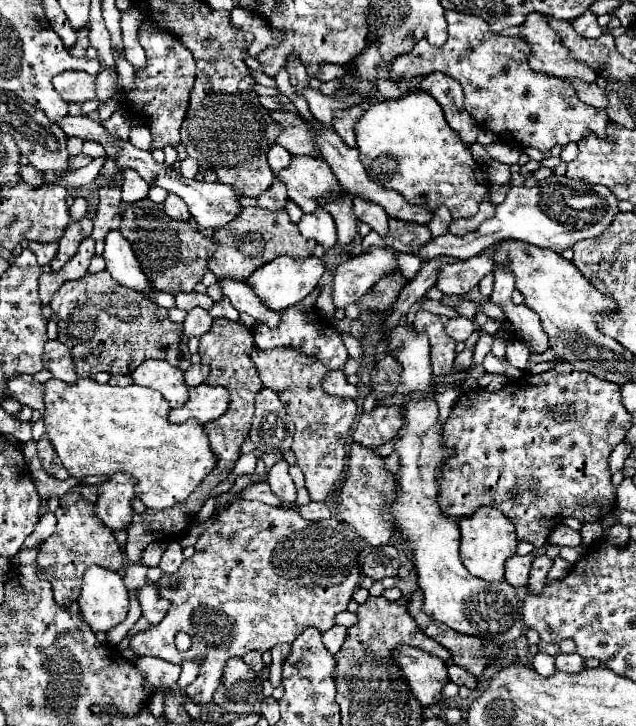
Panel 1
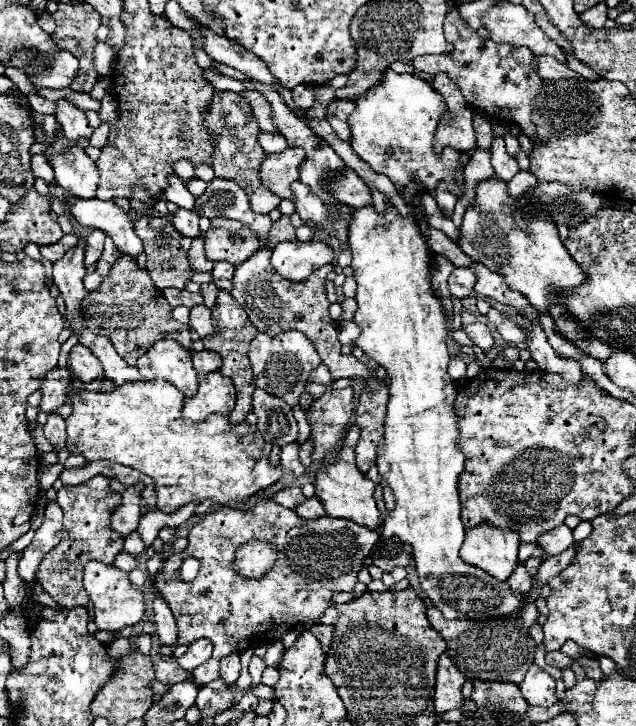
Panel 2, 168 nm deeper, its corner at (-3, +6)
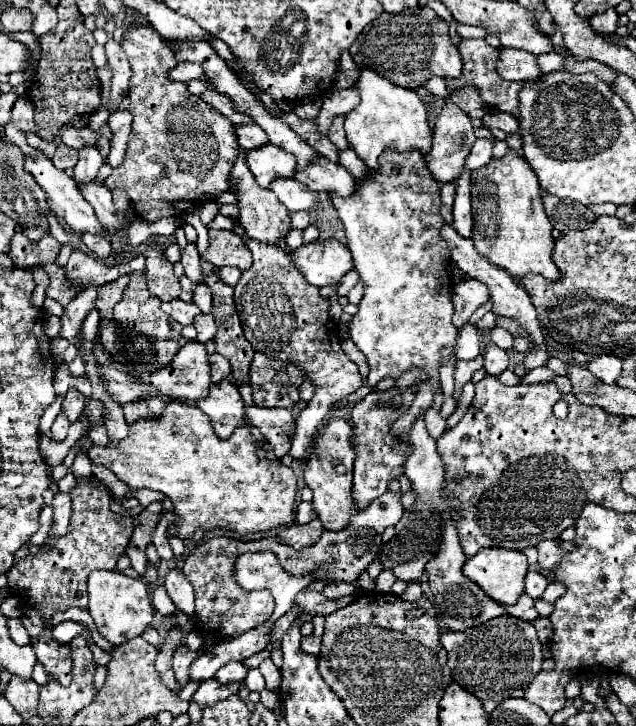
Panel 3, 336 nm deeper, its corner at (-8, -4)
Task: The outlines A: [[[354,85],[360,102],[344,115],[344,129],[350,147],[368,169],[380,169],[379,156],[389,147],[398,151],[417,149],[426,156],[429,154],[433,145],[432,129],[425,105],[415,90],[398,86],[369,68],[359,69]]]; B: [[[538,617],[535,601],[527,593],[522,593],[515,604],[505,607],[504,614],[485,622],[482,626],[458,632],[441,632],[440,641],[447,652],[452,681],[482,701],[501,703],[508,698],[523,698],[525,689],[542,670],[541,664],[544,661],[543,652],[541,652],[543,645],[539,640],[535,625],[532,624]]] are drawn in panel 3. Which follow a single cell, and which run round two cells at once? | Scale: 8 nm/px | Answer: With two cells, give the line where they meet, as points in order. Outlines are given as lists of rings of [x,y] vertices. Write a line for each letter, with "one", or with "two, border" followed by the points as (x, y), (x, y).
A: one
B: two, border (504, 612), (506, 611), (514, 617), (526, 619), (531, 623)

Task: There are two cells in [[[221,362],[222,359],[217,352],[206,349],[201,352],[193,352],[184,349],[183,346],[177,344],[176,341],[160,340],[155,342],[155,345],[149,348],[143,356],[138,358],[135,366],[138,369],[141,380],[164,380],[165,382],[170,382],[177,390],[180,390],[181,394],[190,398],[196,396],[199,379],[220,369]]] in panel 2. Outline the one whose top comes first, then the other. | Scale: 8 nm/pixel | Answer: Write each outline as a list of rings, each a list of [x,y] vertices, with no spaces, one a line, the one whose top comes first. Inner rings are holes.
[[[173,340],[155,342],[135,364],[141,380],[170,382],[185,397],[196,396],[199,379],[192,362],[192,351]]]
[[[204,349],[201,352],[192,351],[192,362],[194,370],[197,372],[197,378],[201,379],[220,369],[222,359],[217,352]]]

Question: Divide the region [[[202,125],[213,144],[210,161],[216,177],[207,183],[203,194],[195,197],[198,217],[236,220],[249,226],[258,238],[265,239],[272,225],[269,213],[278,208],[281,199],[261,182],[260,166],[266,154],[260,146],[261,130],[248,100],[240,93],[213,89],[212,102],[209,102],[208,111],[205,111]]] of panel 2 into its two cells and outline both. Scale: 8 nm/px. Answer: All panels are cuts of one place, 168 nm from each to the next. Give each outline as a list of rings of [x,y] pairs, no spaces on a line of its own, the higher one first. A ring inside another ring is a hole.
[[[213,89],[212,102],[209,102],[208,111],[204,114],[206,133],[212,141],[213,150],[210,156],[211,165],[214,167],[216,177],[227,178],[244,187],[252,210],[258,214],[269,214],[280,205],[280,196],[270,190],[270,187],[261,182],[260,166],[266,154],[259,143],[260,127],[252,114],[251,106],[236,92],[220,91]]]
[[[227,178],[213,179],[207,183],[206,191],[195,197],[195,211],[198,217],[208,220],[217,217],[236,220],[249,226],[258,238],[265,239],[272,225],[269,214],[258,214],[252,210],[244,187]]]

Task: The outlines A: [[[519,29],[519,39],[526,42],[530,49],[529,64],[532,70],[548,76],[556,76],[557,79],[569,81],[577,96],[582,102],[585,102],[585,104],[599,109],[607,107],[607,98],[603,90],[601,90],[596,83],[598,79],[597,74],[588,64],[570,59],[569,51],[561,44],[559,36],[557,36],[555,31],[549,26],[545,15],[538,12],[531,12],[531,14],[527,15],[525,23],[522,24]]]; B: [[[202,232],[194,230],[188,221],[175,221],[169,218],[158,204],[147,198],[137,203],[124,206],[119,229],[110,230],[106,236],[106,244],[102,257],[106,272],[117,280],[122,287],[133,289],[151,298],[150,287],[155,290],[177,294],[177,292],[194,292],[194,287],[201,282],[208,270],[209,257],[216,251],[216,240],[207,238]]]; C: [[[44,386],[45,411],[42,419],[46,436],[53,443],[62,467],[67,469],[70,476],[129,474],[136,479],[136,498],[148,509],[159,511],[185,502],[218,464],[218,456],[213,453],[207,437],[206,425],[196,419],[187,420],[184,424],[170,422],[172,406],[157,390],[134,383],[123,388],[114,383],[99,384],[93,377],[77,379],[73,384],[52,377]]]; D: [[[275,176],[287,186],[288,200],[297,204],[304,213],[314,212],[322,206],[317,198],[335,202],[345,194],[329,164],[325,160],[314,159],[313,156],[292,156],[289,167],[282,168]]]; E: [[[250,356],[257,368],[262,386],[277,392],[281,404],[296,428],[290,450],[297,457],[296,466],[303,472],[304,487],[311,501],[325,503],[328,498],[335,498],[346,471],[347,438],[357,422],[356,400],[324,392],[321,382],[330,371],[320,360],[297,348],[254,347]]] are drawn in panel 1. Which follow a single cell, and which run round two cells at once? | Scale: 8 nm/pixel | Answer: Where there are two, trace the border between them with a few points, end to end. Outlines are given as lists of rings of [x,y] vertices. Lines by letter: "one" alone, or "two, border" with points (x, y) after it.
A: two, border (568, 80), (577, 78), (586, 82), (595, 82)
B: two, border (118, 229), (132, 248), (140, 270), (151, 285)
C: one
D: one
E: one

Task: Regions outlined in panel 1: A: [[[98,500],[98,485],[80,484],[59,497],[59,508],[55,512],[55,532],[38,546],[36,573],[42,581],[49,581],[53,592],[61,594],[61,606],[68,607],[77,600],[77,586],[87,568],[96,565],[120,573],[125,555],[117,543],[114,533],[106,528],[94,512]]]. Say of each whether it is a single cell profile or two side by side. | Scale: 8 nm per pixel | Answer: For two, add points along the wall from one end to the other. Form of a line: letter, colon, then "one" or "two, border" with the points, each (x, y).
A: one

